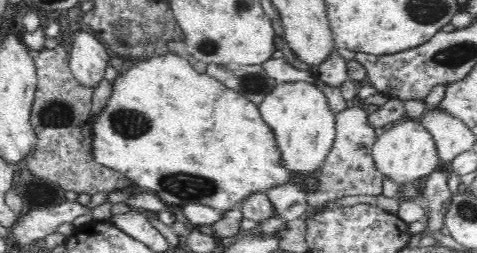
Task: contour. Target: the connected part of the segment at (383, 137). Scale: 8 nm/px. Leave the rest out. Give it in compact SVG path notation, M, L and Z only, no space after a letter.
M401 120L378 132L376 141L370 148L370 157L377 174L383 175L383 178L397 185L413 185L417 180L429 176L440 168L430 134L416 121Z

